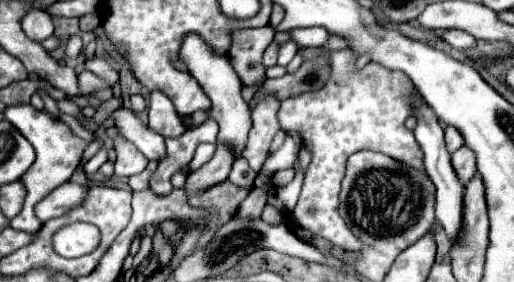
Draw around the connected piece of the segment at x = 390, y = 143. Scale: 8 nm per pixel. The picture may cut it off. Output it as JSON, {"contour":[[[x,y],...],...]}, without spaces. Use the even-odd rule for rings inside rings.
{"contour":[[[352,50],[334,52],[330,56],[332,74],[324,88],[284,100],[278,110],[280,128],[296,132],[312,152],[312,162],[304,174],[294,216],[302,228],[346,250],[360,248],[358,238],[350,232],[350,228],[346,228],[346,222],[338,214],[340,182],[350,154],[358,150],[376,150],[426,172],[422,164],[422,150],[414,140],[414,132],[404,126],[406,118],[414,112],[412,96],[416,94],[416,88],[412,80],[404,72],[388,70],[374,62],[368,62],[358,70],[356,58],[358,56],[354,56]]]}

